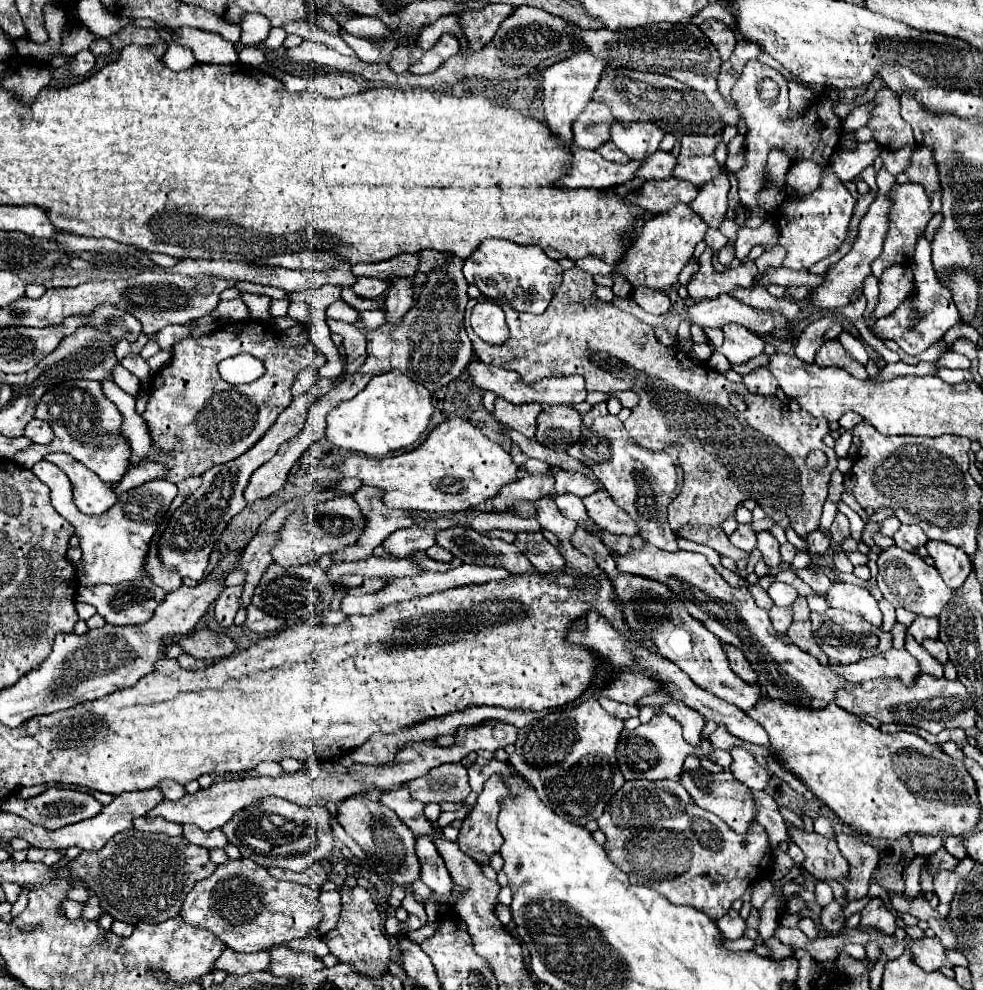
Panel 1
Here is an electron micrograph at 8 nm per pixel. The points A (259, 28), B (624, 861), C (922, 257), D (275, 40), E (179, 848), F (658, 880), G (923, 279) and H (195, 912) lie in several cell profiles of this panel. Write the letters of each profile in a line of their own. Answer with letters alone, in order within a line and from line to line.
A
B F
C G
D
E
H

